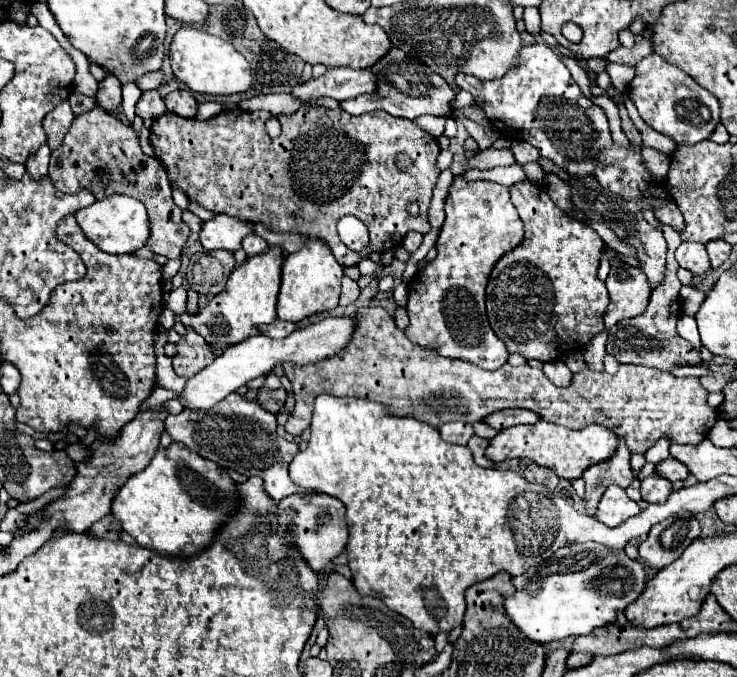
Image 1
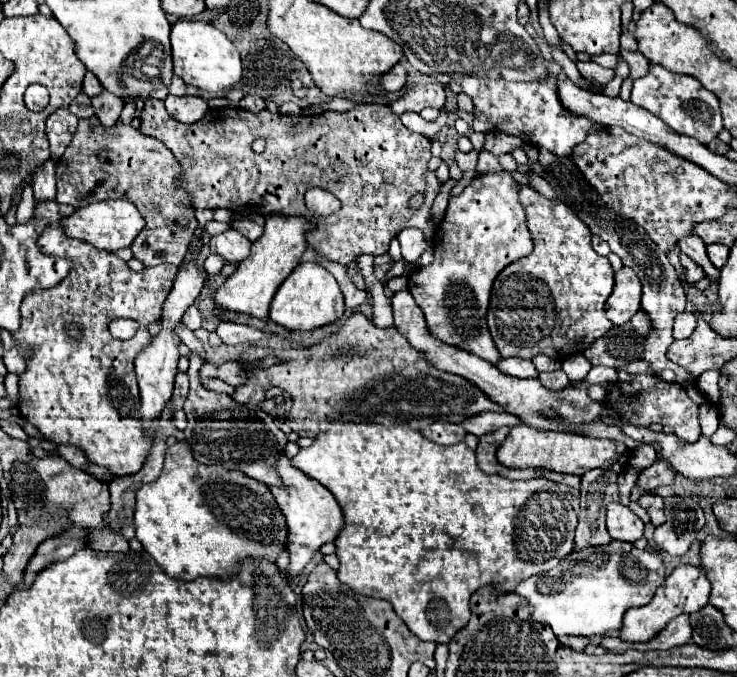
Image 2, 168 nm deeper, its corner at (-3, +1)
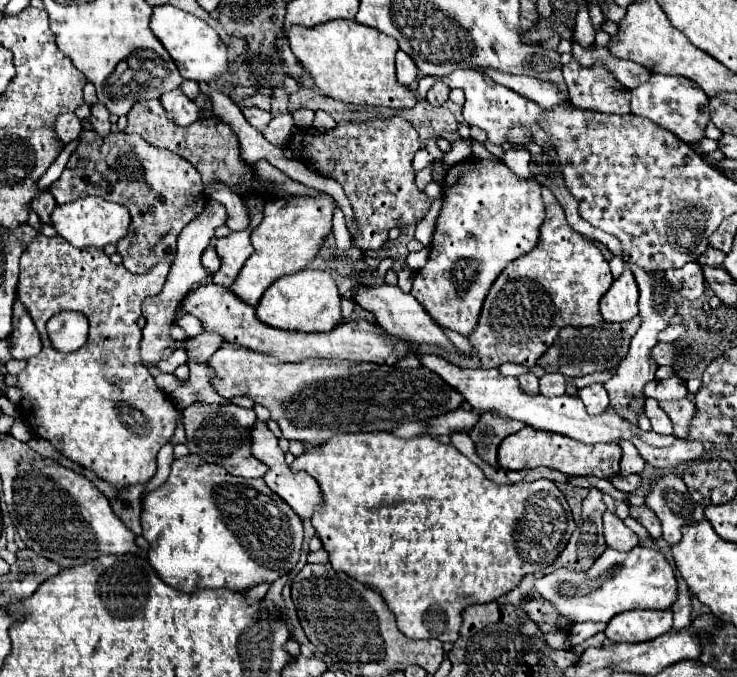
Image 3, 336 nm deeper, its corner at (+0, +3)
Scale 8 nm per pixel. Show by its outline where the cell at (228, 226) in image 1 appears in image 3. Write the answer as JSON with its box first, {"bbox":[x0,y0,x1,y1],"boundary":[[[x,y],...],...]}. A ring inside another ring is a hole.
{"bbox":[213,229,255,287],"boundary":[[[249,229],[241,231],[241,233],[231,233],[229,237],[217,239],[217,255],[221,257],[221,269],[213,275],[213,283],[221,285],[221,287],[231,287],[233,281],[237,279],[243,263],[251,257],[251,253],[255,251],[251,241],[249,241]]]}

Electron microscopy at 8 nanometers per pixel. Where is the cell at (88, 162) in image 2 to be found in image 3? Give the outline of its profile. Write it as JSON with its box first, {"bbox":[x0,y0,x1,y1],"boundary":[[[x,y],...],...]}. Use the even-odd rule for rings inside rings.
{"bbox":[49,129,207,275],"boundary":[[[93,129],[85,131],[79,147],[67,161],[63,175],[49,191],[59,205],[85,195],[99,195],[107,201],[125,205],[131,213],[131,225],[127,235],[119,239],[115,247],[123,257],[127,271],[135,275],[151,271],[151,267],[161,261],[173,261],[181,229],[195,219],[195,215],[201,215],[207,205],[201,175],[189,161],[173,151],[151,147],[139,135],[123,131],[107,137],[99,137]],[[127,167],[135,167],[137,171],[133,171],[133,175],[125,175]]]}

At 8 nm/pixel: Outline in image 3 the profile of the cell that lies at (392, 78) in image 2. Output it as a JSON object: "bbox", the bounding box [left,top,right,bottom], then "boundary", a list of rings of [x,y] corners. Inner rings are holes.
{"bbox":[397,51,417,85],"boundary":[[[397,51],[397,79],[401,85],[411,85],[417,77],[417,67],[413,63],[413,59],[403,53],[403,51]]]}

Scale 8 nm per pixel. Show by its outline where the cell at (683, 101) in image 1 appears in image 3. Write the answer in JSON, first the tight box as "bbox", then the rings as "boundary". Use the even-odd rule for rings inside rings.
{"bbox":[631,75,709,143],"boundary":[[[651,75],[647,83],[631,91],[631,113],[647,117],[657,125],[673,131],[685,143],[695,143],[703,137],[703,129],[709,123],[709,97],[691,79]]]}

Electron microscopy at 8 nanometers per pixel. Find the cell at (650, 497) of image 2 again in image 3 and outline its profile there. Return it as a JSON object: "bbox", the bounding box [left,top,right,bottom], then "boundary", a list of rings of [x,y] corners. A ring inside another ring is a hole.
{"bbox":[631,505,661,539],"boundary":[[[645,505],[641,507],[631,507],[631,517],[637,519],[649,533],[651,539],[659,539],[661,537],[661,525],[659,525],[659,519],[655,513],[651,513]]]}

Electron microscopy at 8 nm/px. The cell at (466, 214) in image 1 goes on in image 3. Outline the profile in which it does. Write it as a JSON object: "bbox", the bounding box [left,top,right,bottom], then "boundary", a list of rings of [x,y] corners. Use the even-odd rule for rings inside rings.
{"bbox":[411,157,545,337],"boundary":[[[469,157],[453,167],[447,169],[445,173],[445,179],[443,179],[443,207],[441,207],[441,213],[437,217],[437,225],[435,225],[435,235],[433,235],[433,241],[431,241],[431,253],[429,253],[429,261],[425,263],[425,267],[421,271],[415,273],[415,281],[413,281],[413,289],[411,289],[411,295],[425,307],[425,311],[431,315],[431,319],[435,323],[439,323],[441,327],[447,327],[451,331],[457,331],[461,333],[463,337],[471,335],[471,331],[475,329],[477,325],[477,319],[479,319],[479,313],[481,313],[481,305],[483,305],[483,299],[485,295],[489,293],[493,281],[499,277],[499,273],[511,263],[515,261],[517,257],[529,253],[535,245],[537,245],[537,237],[539,237],[539,227],[545,219],[545,205],[543,205],[543,199],[541,199],[541,185],[529,177],[529,179],[523,179],[519,175],[515,175],[501,159],[497,157],[489,157],[489,159],[475,159],[475,157]]]}

